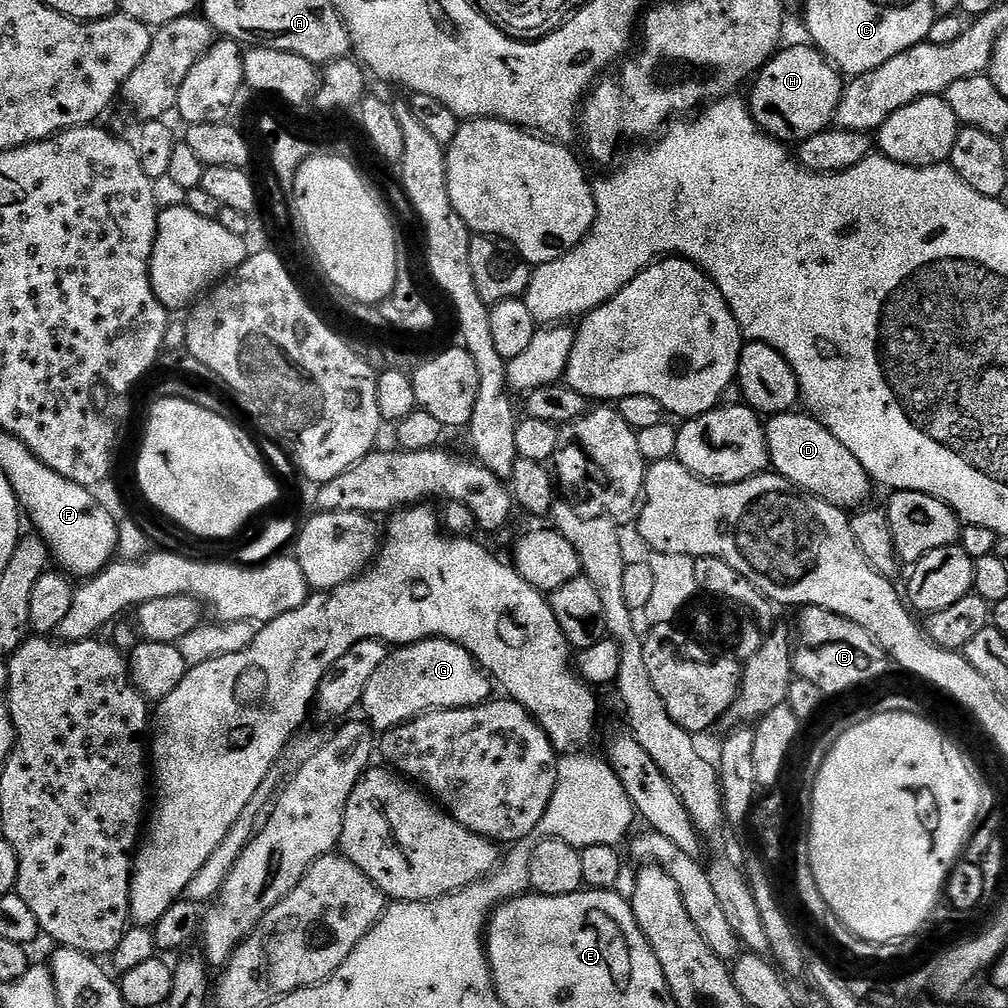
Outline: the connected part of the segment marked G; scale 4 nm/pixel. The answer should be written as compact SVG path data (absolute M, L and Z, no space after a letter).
M439 638L423 640L417 644L405 644L389 651L382 666L378 666L374 678L370 678L370 682L366 685L362 716L377 733L383 734L398 727L399 724L413 720L415 716L423 716L426 712L437 712L439 708L473 708L479 704L486 704L493 695L492 688L494 689L494 684L488 673L460 644Z

